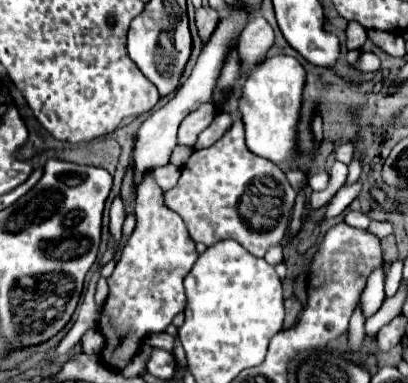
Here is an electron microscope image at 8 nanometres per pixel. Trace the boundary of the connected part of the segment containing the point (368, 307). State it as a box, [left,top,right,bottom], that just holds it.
[361,268,385,318]

